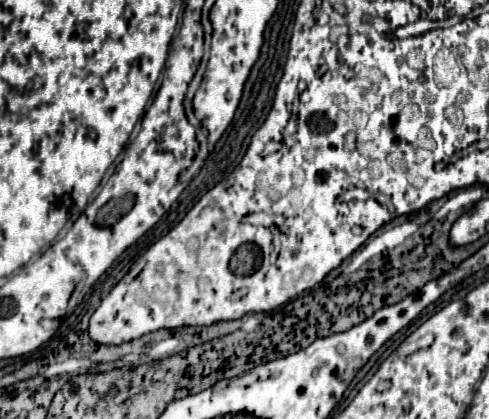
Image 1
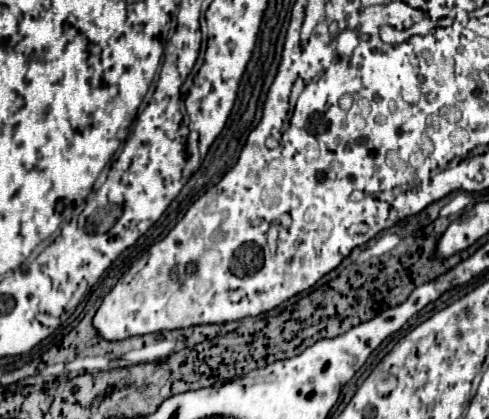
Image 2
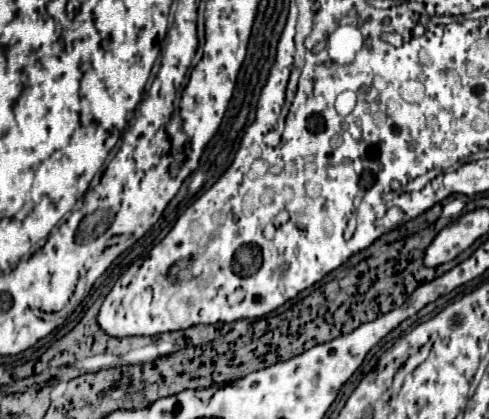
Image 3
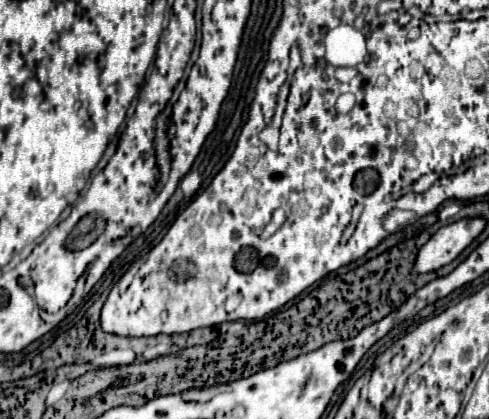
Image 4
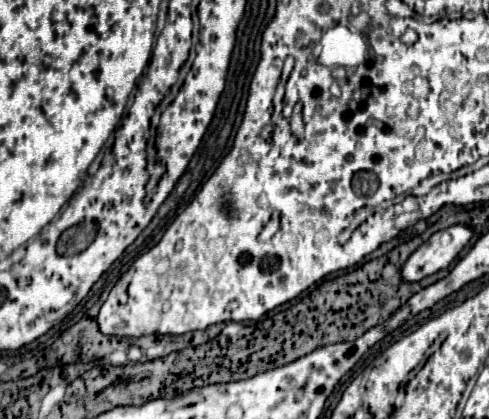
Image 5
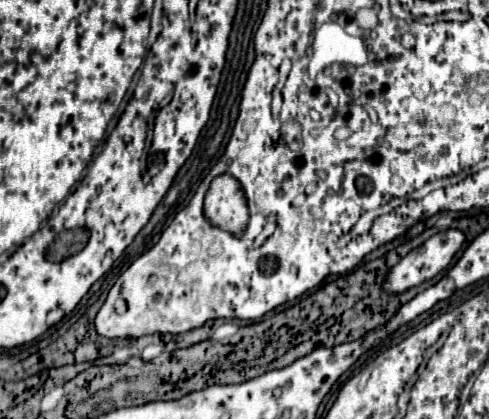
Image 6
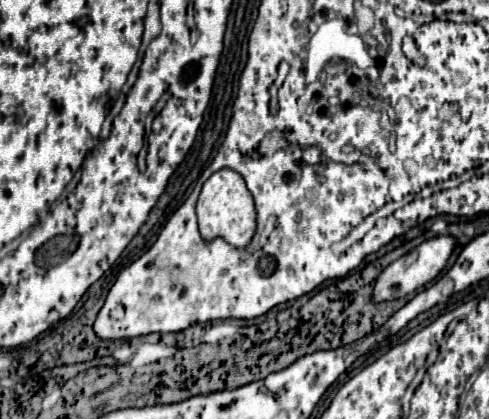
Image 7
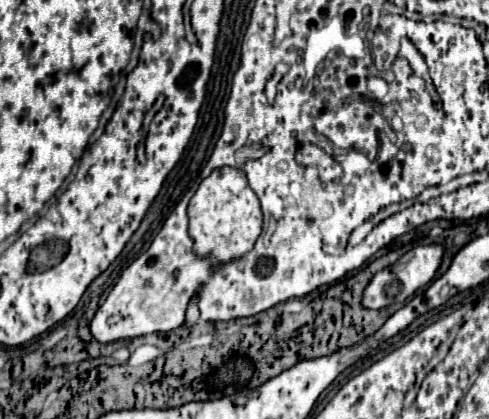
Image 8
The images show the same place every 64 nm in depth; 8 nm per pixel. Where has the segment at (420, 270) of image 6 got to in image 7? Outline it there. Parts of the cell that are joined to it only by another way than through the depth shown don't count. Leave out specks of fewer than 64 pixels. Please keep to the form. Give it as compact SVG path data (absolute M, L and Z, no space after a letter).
M438 236L438 238L428 240L428 242L422 242L420 246L416 246L414 250L410 250L408 254L398 258L396 262L392 262L388 268L384 268L384 272L380 272L380 276L376 278L374 290L372 290L372 300L376 300L376 304L380 304L384 300L400 300L400 298L406 298L408 294L416 292L418 288L432 282L442 272L452 250L454 250L452 236Z

